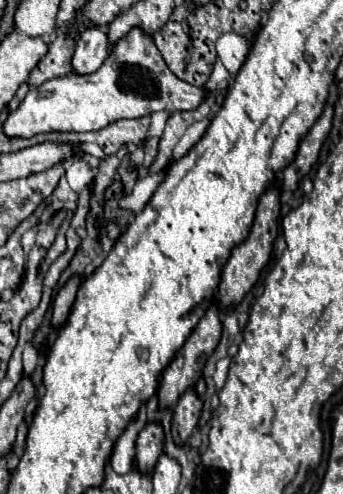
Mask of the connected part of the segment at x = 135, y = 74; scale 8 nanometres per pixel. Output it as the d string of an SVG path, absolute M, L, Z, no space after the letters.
M141 29L115 43L105 63L93 75L69 75L45 81L41 87L29 89L21 105L9 113L3 123L3 133L11 139L29 139L49 131L95 131L117 119L133 119L151 115L155 111L191 111L197 109L205 97L205 89L179 81L167 69L161 53L151 37Z

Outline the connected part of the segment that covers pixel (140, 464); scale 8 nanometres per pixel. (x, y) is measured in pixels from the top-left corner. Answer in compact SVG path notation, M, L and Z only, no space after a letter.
M149 423L137 437L135 443L135 465L141 473L151 473L163 455L163 429Z

